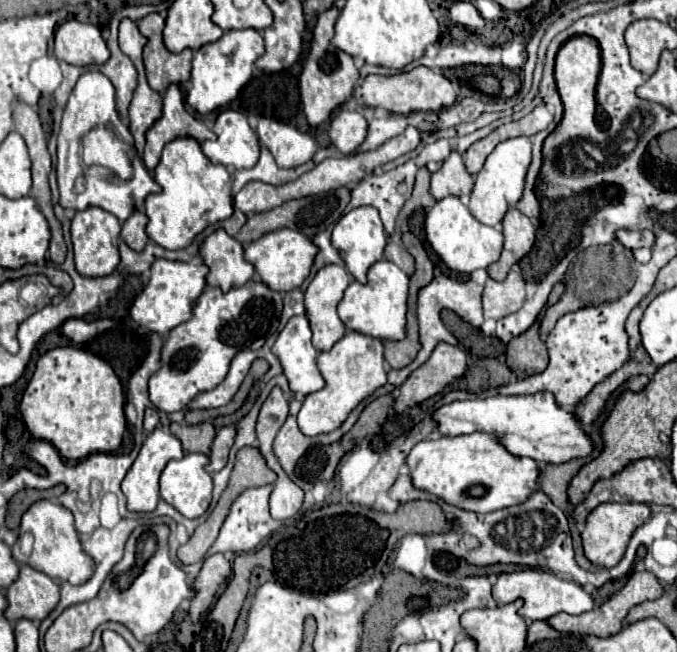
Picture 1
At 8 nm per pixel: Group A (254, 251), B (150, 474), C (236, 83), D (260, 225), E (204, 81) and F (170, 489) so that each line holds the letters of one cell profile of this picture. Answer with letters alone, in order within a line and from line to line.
A
B
C E
D
F

